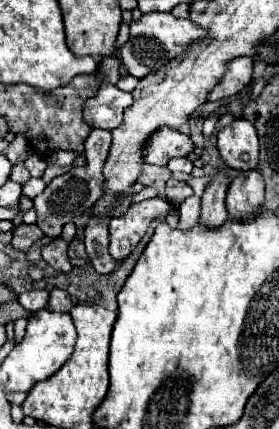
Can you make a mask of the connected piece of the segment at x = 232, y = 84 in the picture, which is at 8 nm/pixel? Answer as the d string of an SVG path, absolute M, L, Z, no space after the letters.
M238 57L236 61L232 61L226 69L224 79L218 83L218 87L210 93L208 101L218 101L222 97L230 97L240 93L250 81L252 81L252 73L254 73L254 59L252 57Z

